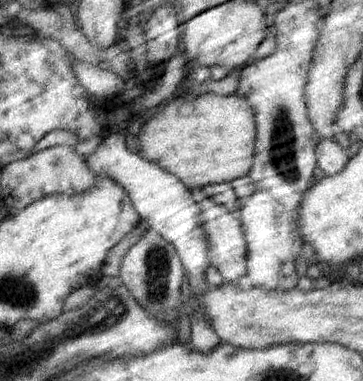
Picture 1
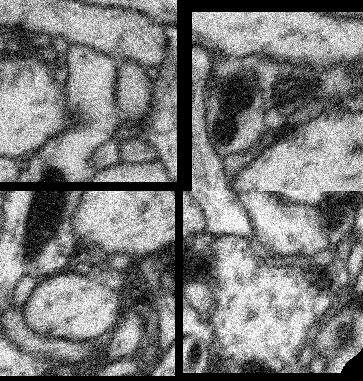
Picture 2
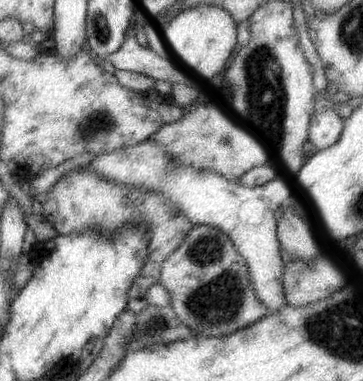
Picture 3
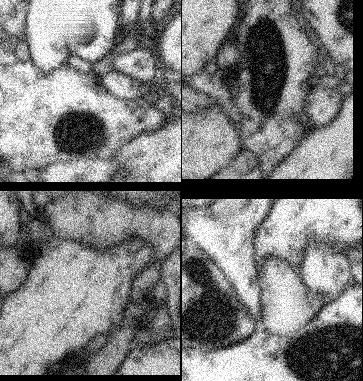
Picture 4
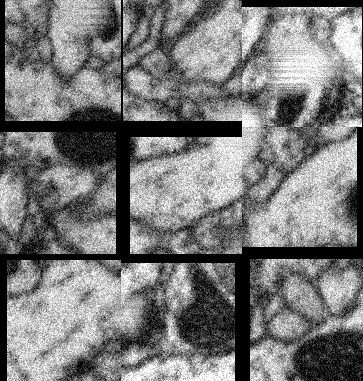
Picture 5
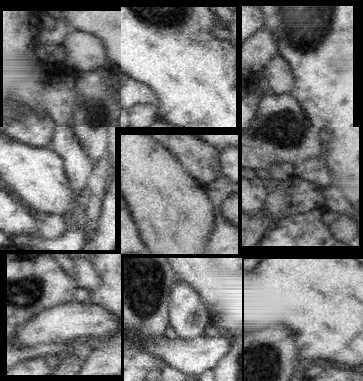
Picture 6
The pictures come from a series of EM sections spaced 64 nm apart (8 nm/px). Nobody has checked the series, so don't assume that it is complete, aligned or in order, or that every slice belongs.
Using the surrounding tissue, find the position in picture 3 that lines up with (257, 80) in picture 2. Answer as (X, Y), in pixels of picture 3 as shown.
(197, 322)

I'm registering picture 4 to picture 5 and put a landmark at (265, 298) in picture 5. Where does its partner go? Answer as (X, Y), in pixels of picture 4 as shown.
(255, 297)

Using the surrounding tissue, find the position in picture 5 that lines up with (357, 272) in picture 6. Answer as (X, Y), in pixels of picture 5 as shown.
(73, 362)

